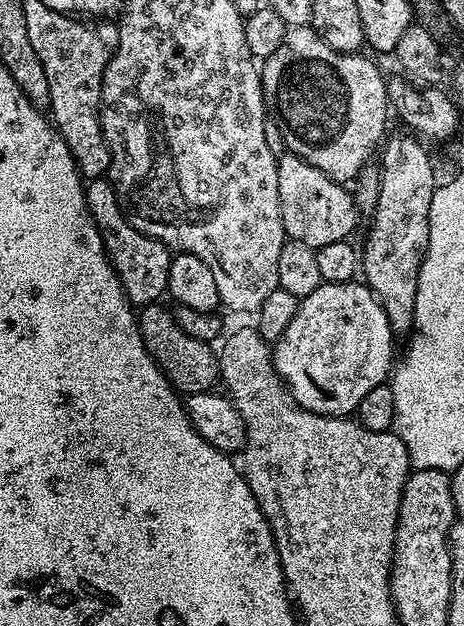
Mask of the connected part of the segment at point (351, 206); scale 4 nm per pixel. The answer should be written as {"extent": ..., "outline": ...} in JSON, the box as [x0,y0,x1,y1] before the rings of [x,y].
{"extent":[278,151,360,250],"outline":[[[287,151],[278,157],[278,190],[280,219],[291,241],[299,241],[315,250],[327,243],[347,240],[351,236],[349,233],[358,225],[360,214],[353,192],[295,153]]]}

